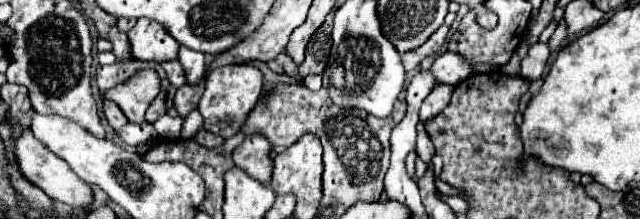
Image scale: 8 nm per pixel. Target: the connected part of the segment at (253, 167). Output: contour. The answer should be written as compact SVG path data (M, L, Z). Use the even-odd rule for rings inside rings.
M247 136L241 146L233 152L233 162L239 166L243 172L247 172L251 178L255 178L261 184L271 184L271 174L273 174L273 160L269 158L271 144L259 136Z

